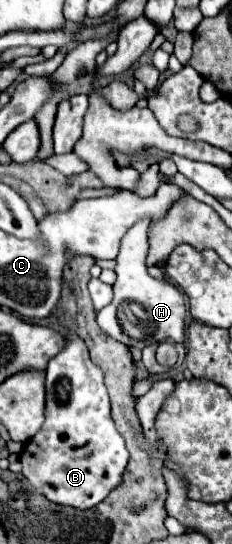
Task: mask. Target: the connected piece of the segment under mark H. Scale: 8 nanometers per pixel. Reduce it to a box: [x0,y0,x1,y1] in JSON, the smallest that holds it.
[98,221,184,349]

